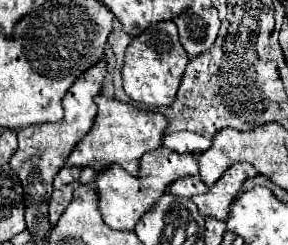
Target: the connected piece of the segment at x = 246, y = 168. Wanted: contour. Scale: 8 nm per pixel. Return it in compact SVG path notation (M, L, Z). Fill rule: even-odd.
M249 163L231 165L221 175L221 179L209 189L209 193L193 197L193 203L197 205L201 217L213 217L213 219L227 221L229 205L241 195L243 183L255 175L257 175L257 171Z

